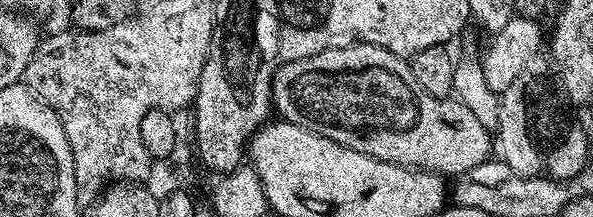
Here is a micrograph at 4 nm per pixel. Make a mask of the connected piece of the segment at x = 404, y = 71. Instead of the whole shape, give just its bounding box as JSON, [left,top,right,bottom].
[270,44,492,178]

